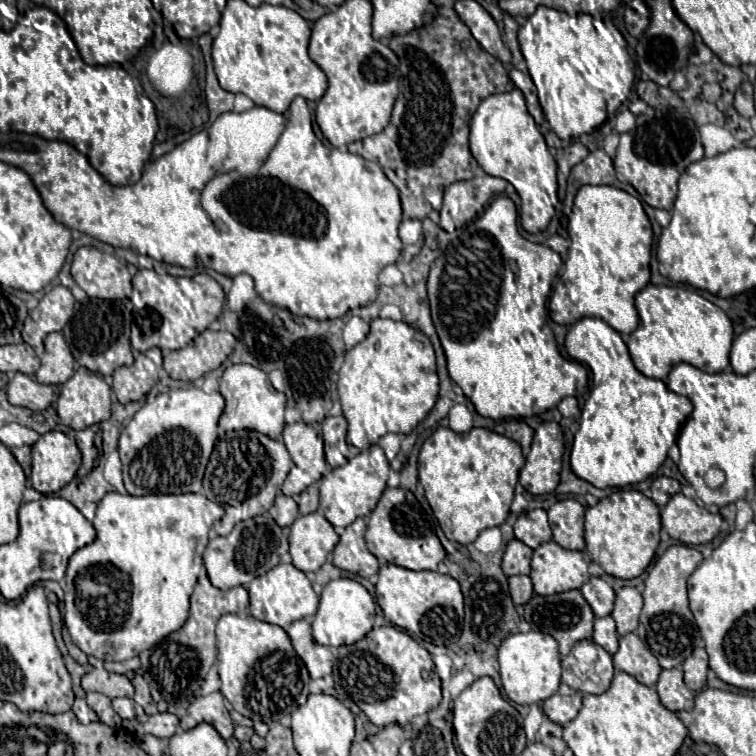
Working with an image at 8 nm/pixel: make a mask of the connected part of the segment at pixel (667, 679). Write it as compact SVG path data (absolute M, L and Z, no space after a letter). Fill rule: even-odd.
M664 669L660 673L658 685L656 685L658 697L666 709L672 713L678 711L692 711L694 705L694 693L684 685L682 669Z

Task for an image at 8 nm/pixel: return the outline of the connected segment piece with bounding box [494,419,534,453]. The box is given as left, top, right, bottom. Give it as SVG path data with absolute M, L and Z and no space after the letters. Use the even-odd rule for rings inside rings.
M514 419L514 421L498 421L494 425L494 431L500 433L500 435L506 435L510 439L514 439L516 443L522 445L522 451L528 453L532 437L534 437L534 429L528 427L524 421L518 421L518 419Z

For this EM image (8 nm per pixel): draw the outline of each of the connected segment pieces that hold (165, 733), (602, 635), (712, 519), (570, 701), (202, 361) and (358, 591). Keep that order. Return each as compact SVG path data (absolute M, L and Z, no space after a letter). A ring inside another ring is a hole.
M156 713L156 715L150 715L148 721L142 723L142 729L144 729L144 733L168 739L178 729L178 717L172 713Z
M598 617L594 621L594 635L592 641L598 643L600 647L604 647L610 655L616 653L618 649L618 633L616 633L616 623L612 621L612 617Z
M676 493L662 509L662 529L686 545L710 543L720 533L720 515L712 515L694 499Z
M562 683L560 689L550 699L544 701L546 715L558 725L570 723L578 715L580 707L582 707L582 693L570 689L566 683Z
M206 329L184 349L170 351L164 357L164 369L172 379L196 381L204 373L218 369L234 351L234 343L232 333Z
M334 579L324 587L320 595L320 607L312 623L314 641L326 647L352 645L372 629L374 617L376 617L376 603L364 585L360 585L354 579Z

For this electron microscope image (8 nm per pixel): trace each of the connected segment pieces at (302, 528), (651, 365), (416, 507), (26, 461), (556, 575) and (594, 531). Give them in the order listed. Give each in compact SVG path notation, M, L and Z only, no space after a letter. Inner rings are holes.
M318 511L310 515L300 515L290 527L288 539L292 563L304 573L318 571L328 561L328 555L338 543L334 527Z
M646 285L636 295L640 313L638 329L628 337L630 357L640 373L654 379L664 379L678 363L690 363L706 373L720 373L728 367L728 355L734 339L732 321L728 315L686 287Z
M386 489L370 513L368 531L366 531L366 545L372 555L378 557L380 563L394 563L412 571L436 571L438 563L446 557L446 551L432 531L432 521L428 519L422 505L408 489Z
M28 445L16 447L16 449L12 449L12 455L14 455L16 461L22 465L26 477L30 477L30 447L28 447Z
M548 541L534 549L532 573L534 591L538 595L554 595L570 589L580 589L588 575L586 551L570 551L560 547L556 541Z
M618 489L608 497L600 499L598 505L586 509L584 529L586 529L586 549L592 553L594 563L603 562L602 567L608 575L620 579L634 579L644 573L644 569L650 565L650 561L656 555L660 543L660 511L658 505L652 499L648 499L644 493L636 489Z

